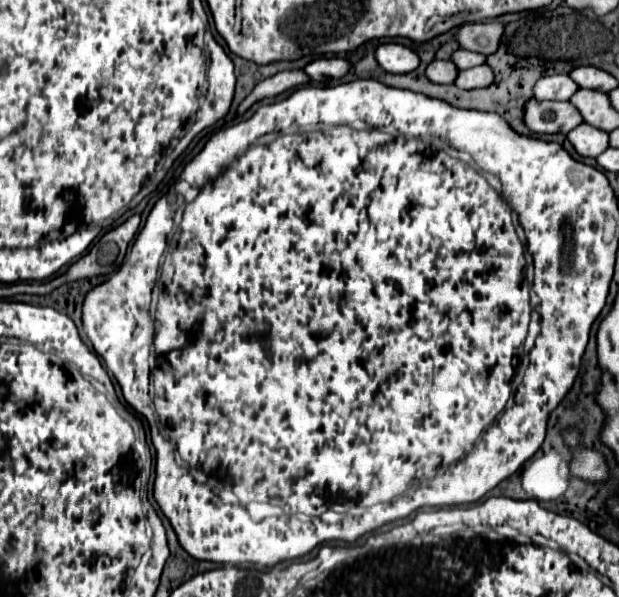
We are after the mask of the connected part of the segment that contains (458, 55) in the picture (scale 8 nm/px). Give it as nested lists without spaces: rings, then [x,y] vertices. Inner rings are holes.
[[[456,50],[452,54],[452,62],[456,64],[458,70],[466,70],[466,68],[474,68],[474,66],[480,66],[484,64],[484,54],[478,54],[478,52],[470,52],[470,50]]]

